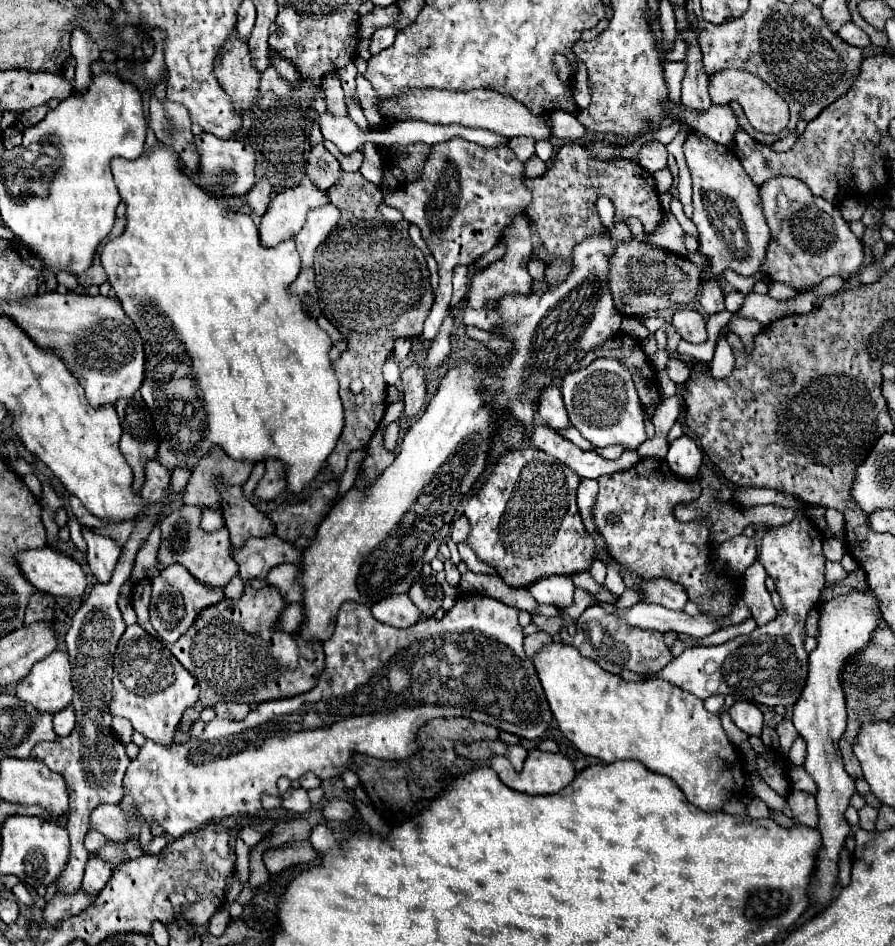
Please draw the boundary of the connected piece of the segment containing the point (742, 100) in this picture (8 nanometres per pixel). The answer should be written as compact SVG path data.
M726 69L726 71L712 75L708 93L714 105L728 105L732 101L740 103L750 125L762 133L780 133L788 125L788 103L776 91L772 91L766 81L760 81L760 77L748 71Z

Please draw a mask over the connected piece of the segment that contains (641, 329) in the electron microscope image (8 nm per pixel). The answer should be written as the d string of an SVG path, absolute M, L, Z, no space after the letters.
M624 316L620 330L630 336L632 335L637 340L645 340L649 334L648 329L641 323L639 318L634 316Z

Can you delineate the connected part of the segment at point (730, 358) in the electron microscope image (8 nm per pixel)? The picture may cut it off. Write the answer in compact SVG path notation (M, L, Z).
M722 335L718 339L714 359L710 363L710 373L712 373L712 377L728 377L732 373L732 369L734 369L734 355L732 355L732 349L730 349L726 337Z

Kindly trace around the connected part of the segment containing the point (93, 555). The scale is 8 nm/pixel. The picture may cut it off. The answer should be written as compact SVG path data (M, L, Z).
M82 527L82 535L84 535L84 541L88 543L88 551L86 551L88 565L94 573L94 577L100 583L106 583L112 575L112 569L114 569L122 549L110 537L100 537L90 527Z

